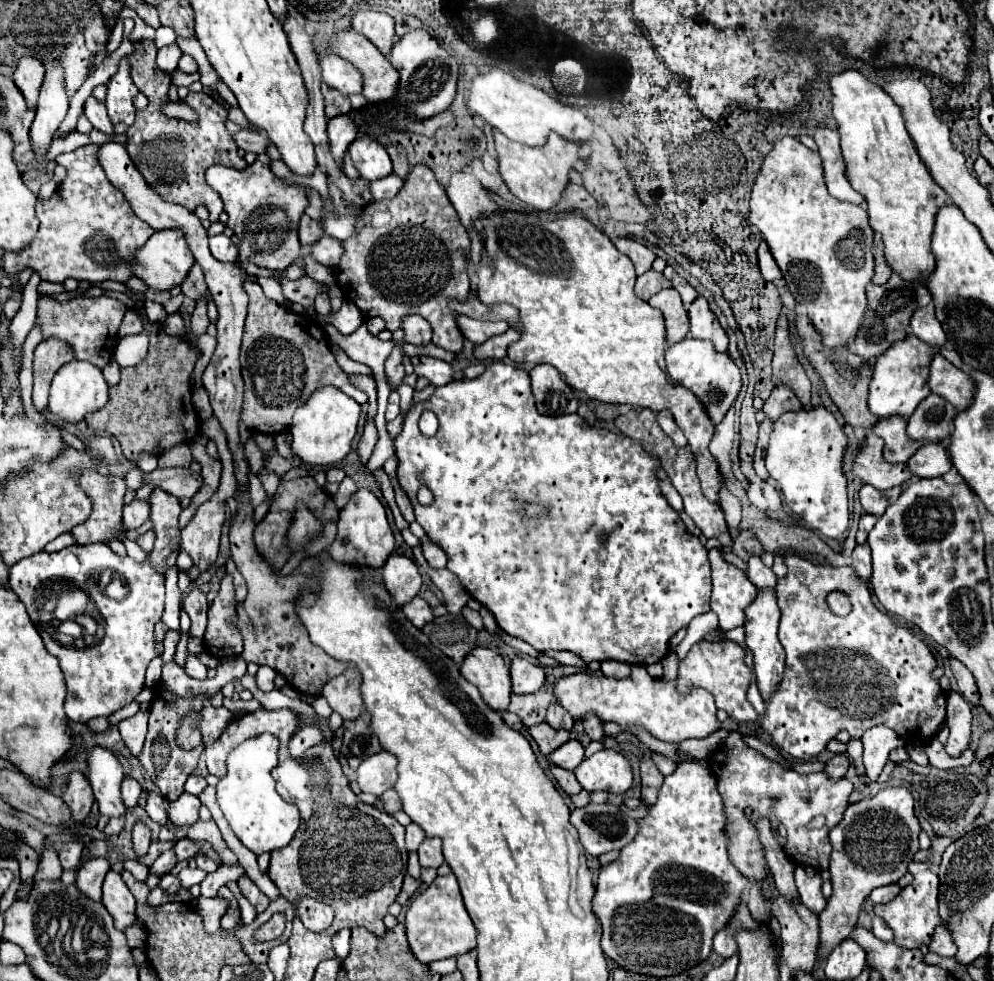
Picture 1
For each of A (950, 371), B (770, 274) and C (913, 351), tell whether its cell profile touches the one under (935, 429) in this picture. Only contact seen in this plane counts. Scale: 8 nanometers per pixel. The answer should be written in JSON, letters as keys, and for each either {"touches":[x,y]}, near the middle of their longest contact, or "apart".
{"A":{"touches":[945,400]},"B":"apart","C":{"touches":[918,404]}}

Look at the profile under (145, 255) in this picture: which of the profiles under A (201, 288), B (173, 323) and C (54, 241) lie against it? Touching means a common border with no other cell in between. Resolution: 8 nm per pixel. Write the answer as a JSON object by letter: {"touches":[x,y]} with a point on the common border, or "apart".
{"A":{"touches":[186,273]},"B":"apart","C":{"touches":[137,251]}}

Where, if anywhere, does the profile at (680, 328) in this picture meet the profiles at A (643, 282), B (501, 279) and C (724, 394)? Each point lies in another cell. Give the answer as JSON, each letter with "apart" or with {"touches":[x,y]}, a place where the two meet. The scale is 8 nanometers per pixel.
{"A":{"touches":[658,292]},"B":{"touches":[663,320]},"C":{"touches":[678,340]}}

